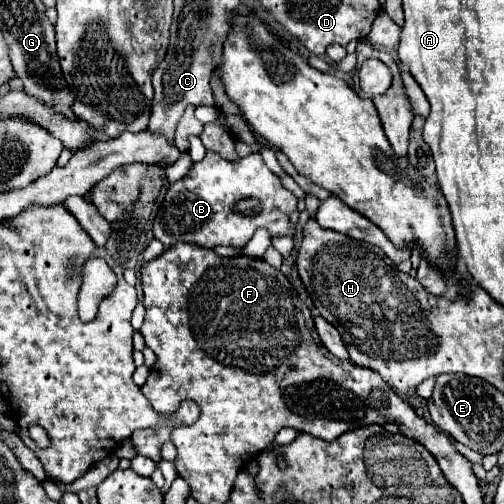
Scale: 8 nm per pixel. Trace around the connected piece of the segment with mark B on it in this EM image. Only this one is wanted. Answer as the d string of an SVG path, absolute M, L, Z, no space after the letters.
M207 151L199 163L191 165L183 179L169 185L153 221L153 235L165 247L175 243L193 243L207 249L215 245L245 247L259 227L267 229L271 237L293 237L295 227L291 225L289 215L295 209L295 195L283 187L279 175L267 169L259 153L229 161Z

